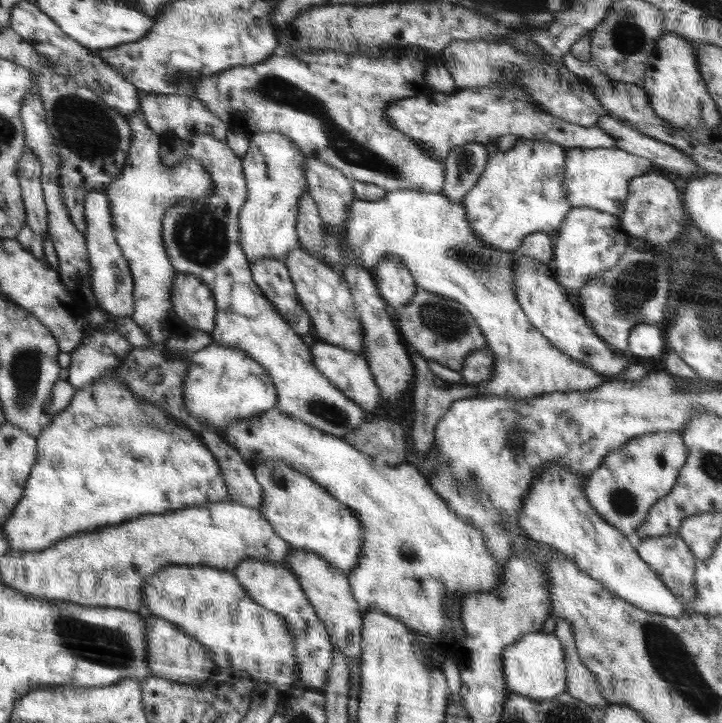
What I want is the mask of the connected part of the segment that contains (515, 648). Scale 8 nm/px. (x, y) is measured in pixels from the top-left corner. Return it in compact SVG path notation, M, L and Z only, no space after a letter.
M526 633L512 646L506 646L501 662L506 681L506 700L512 693L531 699L549 699L566 690L566 661L563 644L554 633Z

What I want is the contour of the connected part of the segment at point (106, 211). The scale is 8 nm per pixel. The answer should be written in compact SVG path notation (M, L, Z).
M98 191L86 195L84 202L84 218L87 227L85 242L90 262L90 281L95 300L100 308L108 310L114 316L133 316L133 276L124 259L120 246L118 246L113 234L113 220L110 214L110 203L105 192Z

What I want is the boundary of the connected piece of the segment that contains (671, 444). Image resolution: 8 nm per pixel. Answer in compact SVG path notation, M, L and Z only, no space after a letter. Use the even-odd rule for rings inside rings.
M678 432L632 438L618 450L610 452L604 462L591 472L584 486L586 501L610 526L627 537L646 521L650 507L674 488L686 458L688 449Z

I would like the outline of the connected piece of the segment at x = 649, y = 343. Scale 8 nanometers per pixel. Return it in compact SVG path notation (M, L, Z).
M656 324L636 325L632 330L626 344L627 350L636 357L659 356L667 351L662 329Z

